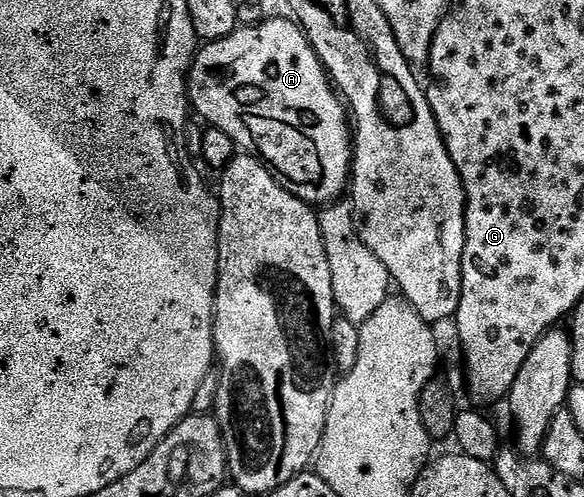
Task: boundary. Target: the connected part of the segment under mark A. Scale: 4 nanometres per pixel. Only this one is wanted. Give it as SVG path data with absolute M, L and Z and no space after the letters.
M292 18L269 19L266 23L255 24L254 27L241 25L227 37L217 39L213 43L205 43L198 50L193 60L187 82L189 84L189 102L192 110L196 114L198 111L206 119L204 122L208 126L223 129L223 133L227 133L227 137L231 137L233 144L244 154L253 155L259 162L265 164L265 168L275 177L275 181L279 181L279 185L283 185L283 189L287 189L287 193L299 197L299 201L310 205L328 205L338 197L344 196L341 195L344 191L346 194L353 173L353 145L355 142L354 136L351 134L350 124L347 122L347 107L337 88L333 86L328 71L321 63L321 58L314 53L313 47L309 43L309 38L305 36L304 31Z

